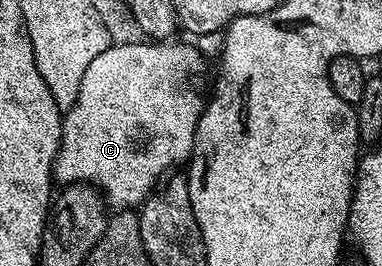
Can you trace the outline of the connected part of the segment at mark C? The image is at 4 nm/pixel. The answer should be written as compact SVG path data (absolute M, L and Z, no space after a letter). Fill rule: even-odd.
M140 40L141 42L121 42L110 44L106 50L99 52L87 72L83 72L83 82L79 84L79 96L72 106L64 111L61 119L61 147L57 153L57 159L53 161L53 177L58 183L72 184L75 182L87 182L97 190L101 191L106 203L117 210L127 210L140 207L141 203L157 189L159 183L180 162L188 163L197 145L197 125L201 114L205 110L207 101L207 82L205 86L205 58L193 46L184 46L178 40Z

